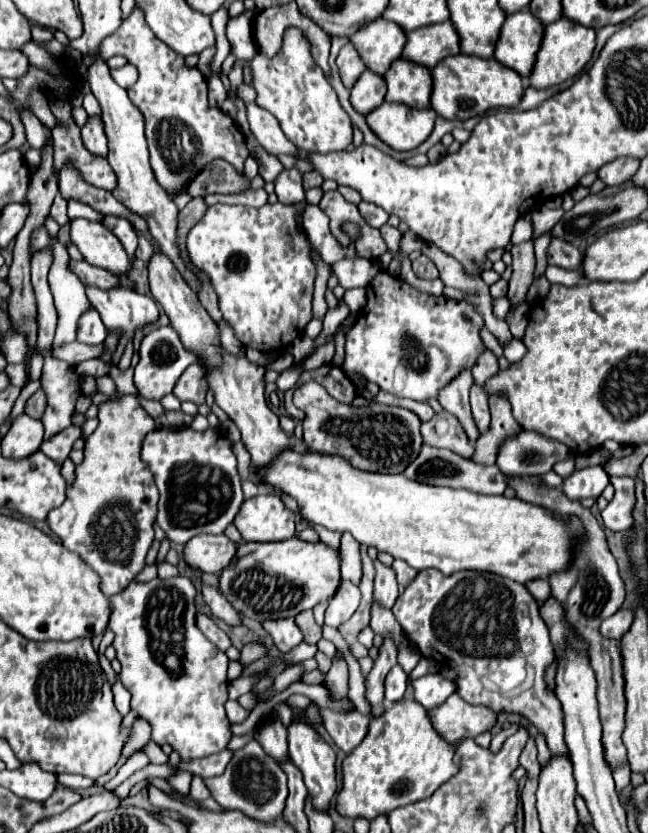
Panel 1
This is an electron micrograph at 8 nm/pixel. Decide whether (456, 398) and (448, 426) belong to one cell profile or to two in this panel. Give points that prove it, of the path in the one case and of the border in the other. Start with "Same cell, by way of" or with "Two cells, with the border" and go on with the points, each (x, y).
Two cells, with the border (443, 411), (456, 416), (467, 438), (474, 445)

